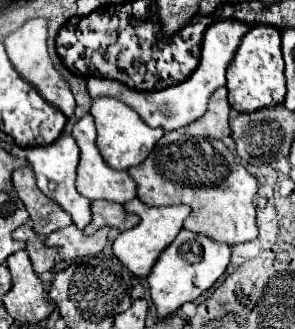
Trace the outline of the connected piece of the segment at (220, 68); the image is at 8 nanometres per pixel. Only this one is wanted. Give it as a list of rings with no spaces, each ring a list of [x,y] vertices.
[[[233,19],[217,21],[217,23],[209,25],[205,35],[203,35],[199,65],[191,73],[191,77],[185,79],[179,85],[171,85],[171,87],[161,89],[161,91],[135,91],[135,89],[129,89],[123,83],[113,81],[113,79],[89,77],[87,79],[87,91],[93,99],[101,97],[101,95],[111,95],[115,99],[121,99],[131,109],[135,109],[149,127],[163,127],[165,131],[185,129],[189,123],[193,123],[193,121],[197,121],[199,117],[205,115],[207,103],[209,103],[209,97],[213,95],[213,91],[227,85],[227,79],[225,79],[227,65],[233,61],[235,51],[239,49],[239,43],[241,43],[241,39],[247,31],[249,31],[249,25],[245,25],[241,21],[233,21]]]

